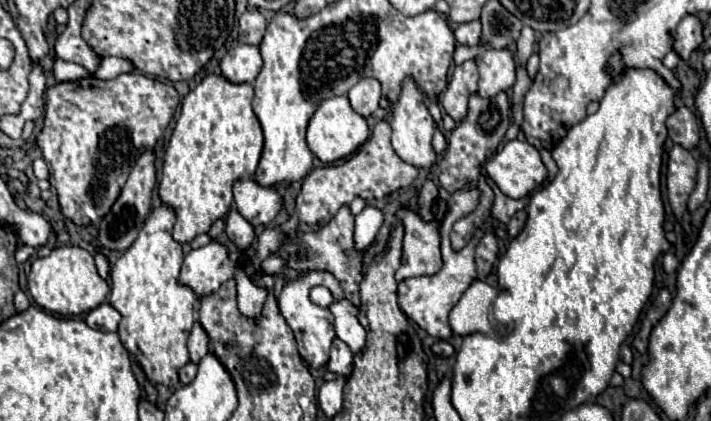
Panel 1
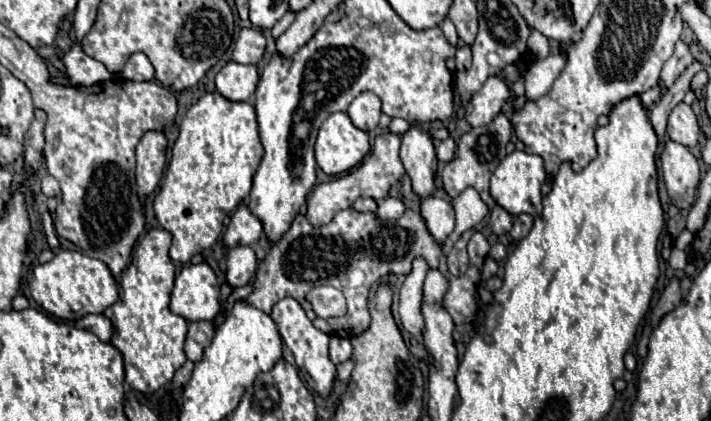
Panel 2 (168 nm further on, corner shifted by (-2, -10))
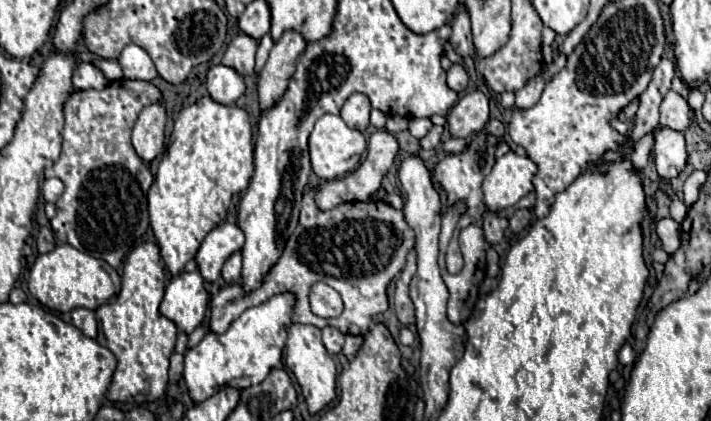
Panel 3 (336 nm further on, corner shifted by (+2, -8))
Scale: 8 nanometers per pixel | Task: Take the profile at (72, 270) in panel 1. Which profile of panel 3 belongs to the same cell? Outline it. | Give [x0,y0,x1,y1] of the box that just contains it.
[29,244,121,312]

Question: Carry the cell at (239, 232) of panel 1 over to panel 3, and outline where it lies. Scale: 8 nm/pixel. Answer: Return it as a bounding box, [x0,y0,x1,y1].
[221,252,241,284]

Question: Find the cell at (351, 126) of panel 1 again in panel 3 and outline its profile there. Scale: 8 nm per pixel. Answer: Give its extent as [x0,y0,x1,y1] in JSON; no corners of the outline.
[309,114,365,180]

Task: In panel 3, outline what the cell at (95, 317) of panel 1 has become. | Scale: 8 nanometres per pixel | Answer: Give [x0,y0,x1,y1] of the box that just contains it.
[71,308,97,338]

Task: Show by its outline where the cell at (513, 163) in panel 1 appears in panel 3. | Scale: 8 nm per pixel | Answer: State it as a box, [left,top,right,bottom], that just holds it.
[483,152,537,216]

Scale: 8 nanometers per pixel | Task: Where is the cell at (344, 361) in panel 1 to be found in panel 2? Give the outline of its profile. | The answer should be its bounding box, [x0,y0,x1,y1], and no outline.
[329,336,353,364]

